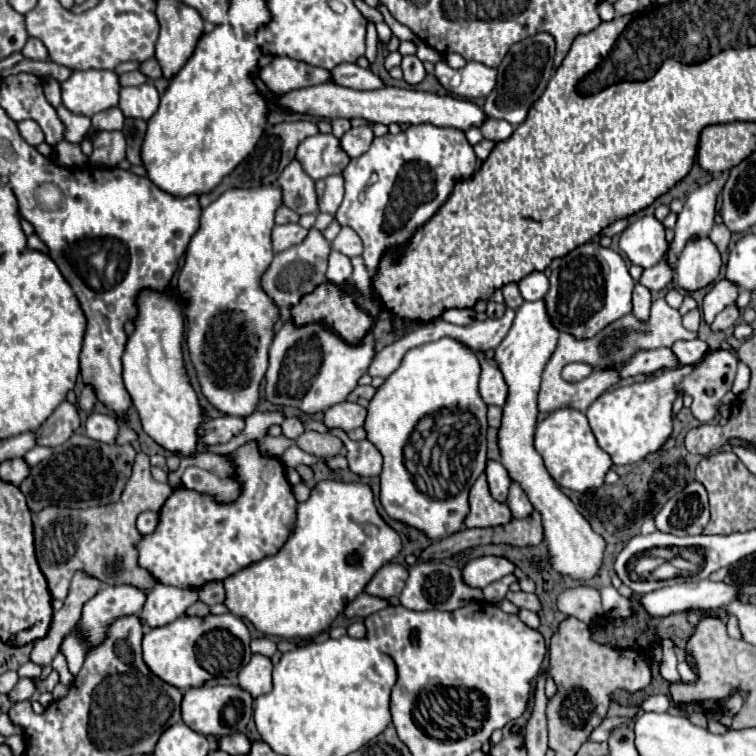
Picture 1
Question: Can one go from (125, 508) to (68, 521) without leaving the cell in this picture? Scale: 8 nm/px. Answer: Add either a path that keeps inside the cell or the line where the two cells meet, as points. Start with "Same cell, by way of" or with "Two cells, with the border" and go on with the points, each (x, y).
Same cell, by way of (96, 514)

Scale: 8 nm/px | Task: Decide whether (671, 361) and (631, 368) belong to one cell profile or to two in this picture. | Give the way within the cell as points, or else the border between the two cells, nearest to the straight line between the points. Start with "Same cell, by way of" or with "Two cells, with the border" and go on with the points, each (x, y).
Same cell, by way of (650, 366)

